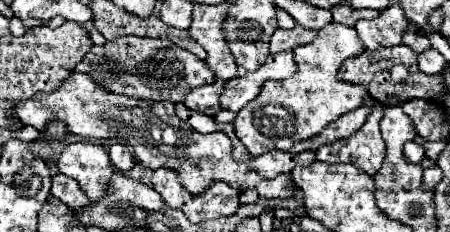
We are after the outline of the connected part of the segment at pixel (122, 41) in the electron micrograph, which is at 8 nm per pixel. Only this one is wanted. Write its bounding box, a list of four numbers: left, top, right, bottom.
[76,36,216,102]

